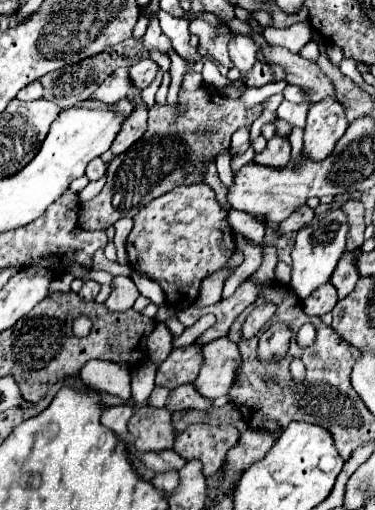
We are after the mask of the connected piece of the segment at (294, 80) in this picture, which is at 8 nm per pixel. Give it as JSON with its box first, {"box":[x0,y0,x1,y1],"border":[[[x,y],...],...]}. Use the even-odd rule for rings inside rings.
{"box":[261,44,335,102],"border":[[[271,44],[263,46],[261,54],[269,64],[281,66],[285,70],[289,84],[297,84],[297,86],[305,88],[313,102],[317,102],[325,96],[335,96],[335,88],[333,88],[331,80],[319,70],[319,66],[315,62],[305,60],[287,48],[271,46]]]}

